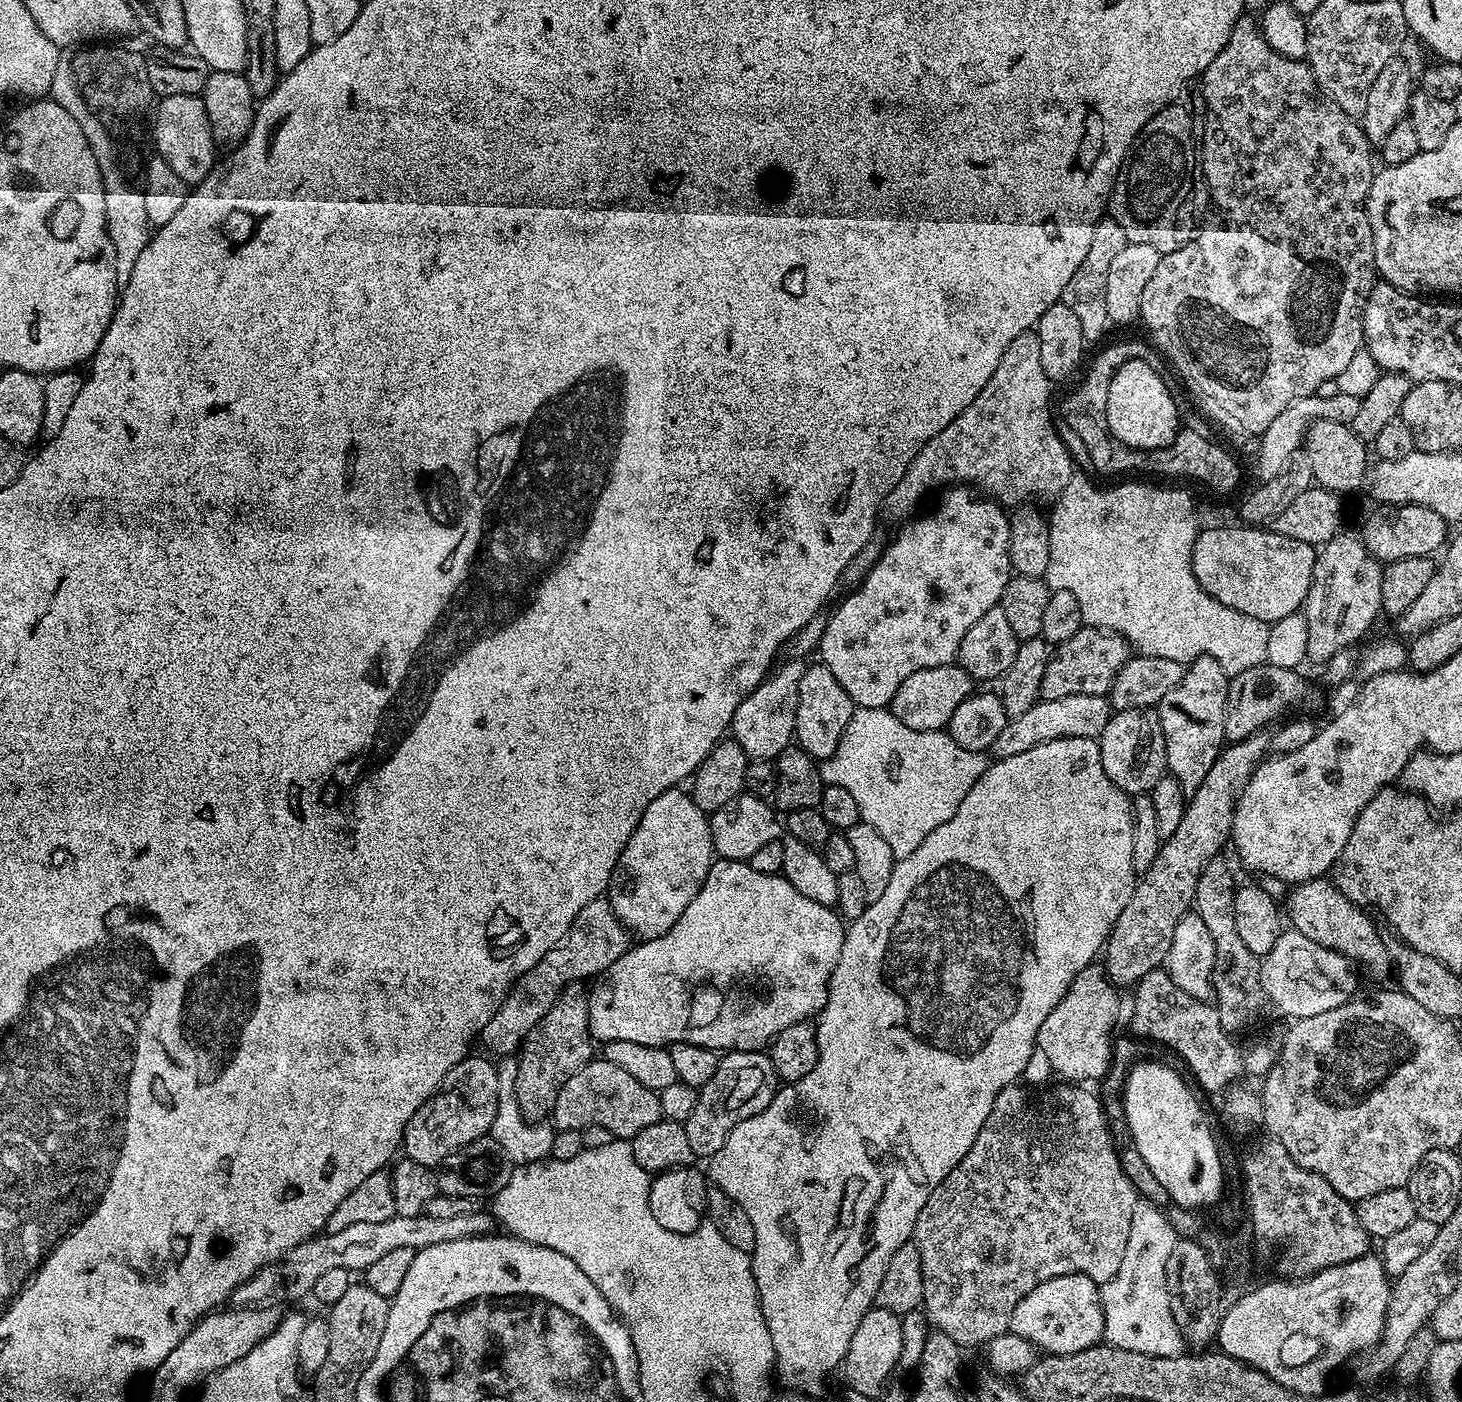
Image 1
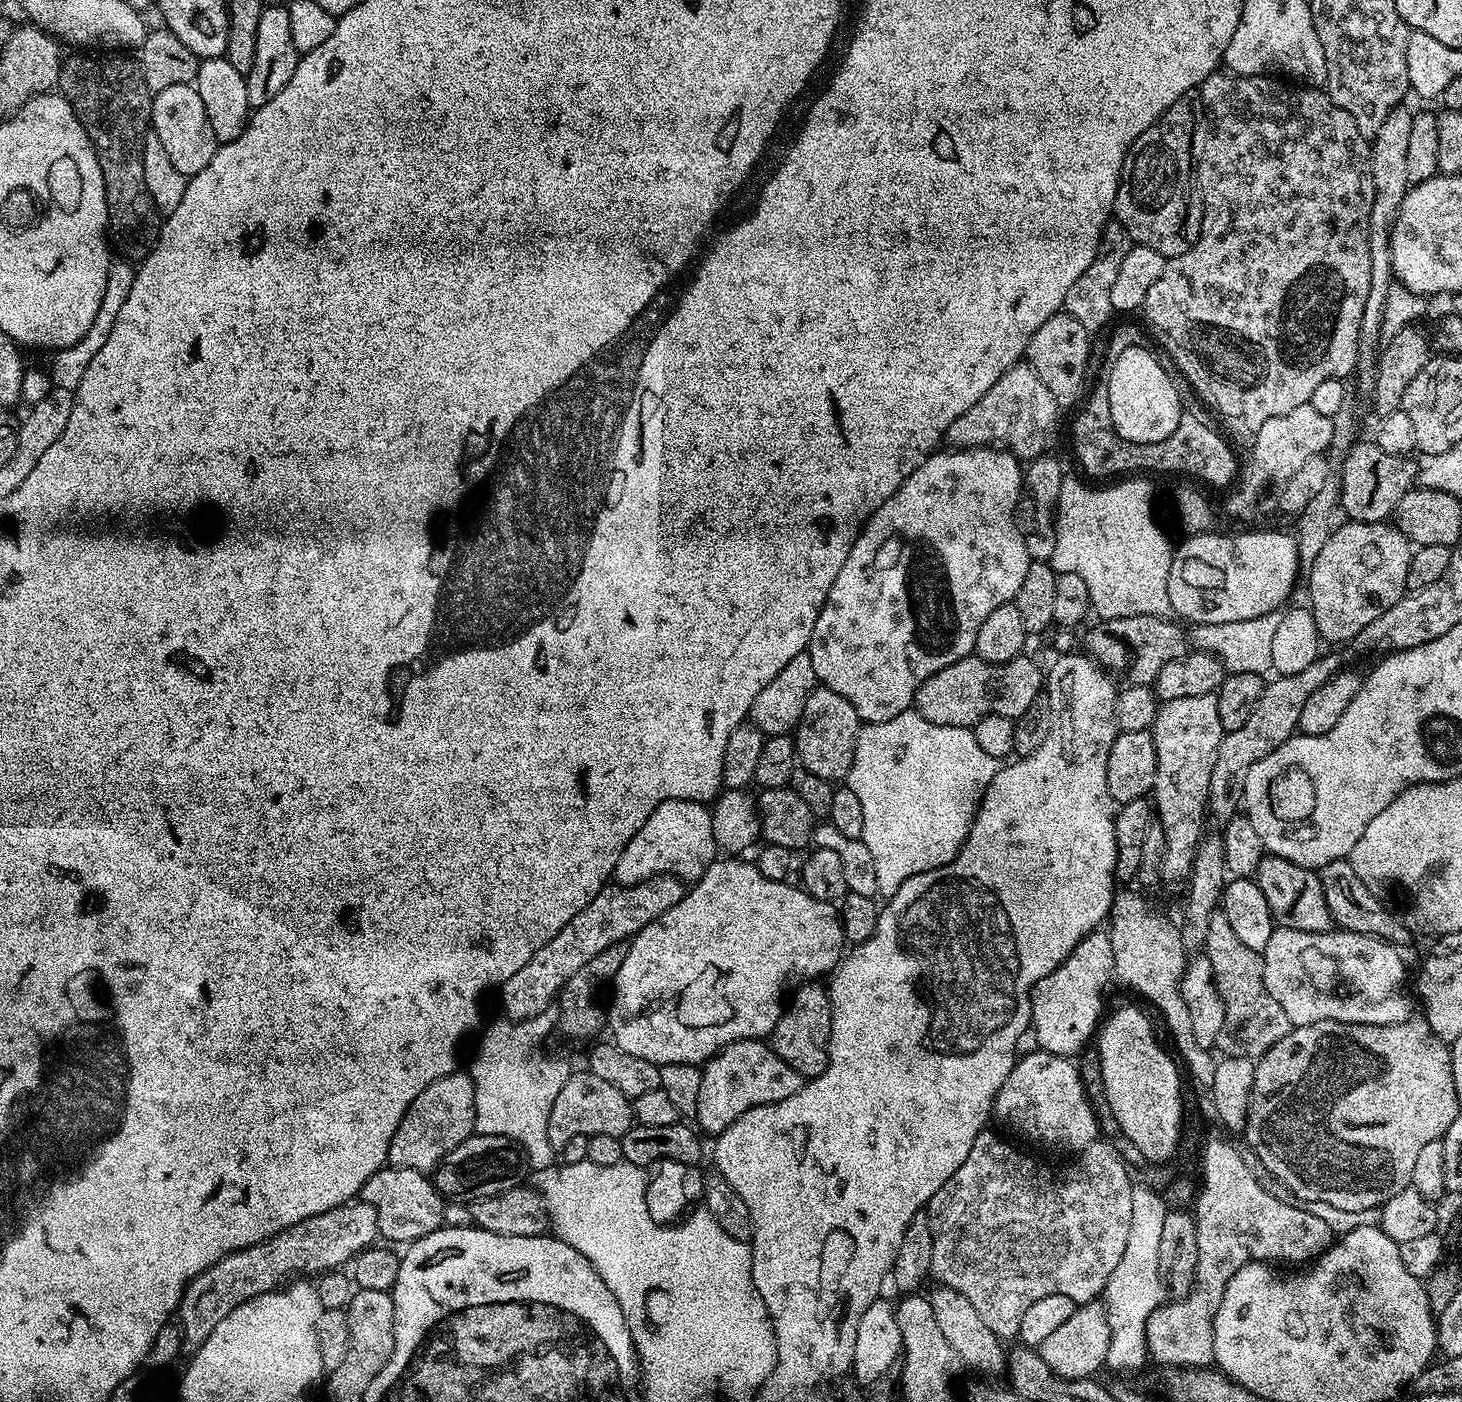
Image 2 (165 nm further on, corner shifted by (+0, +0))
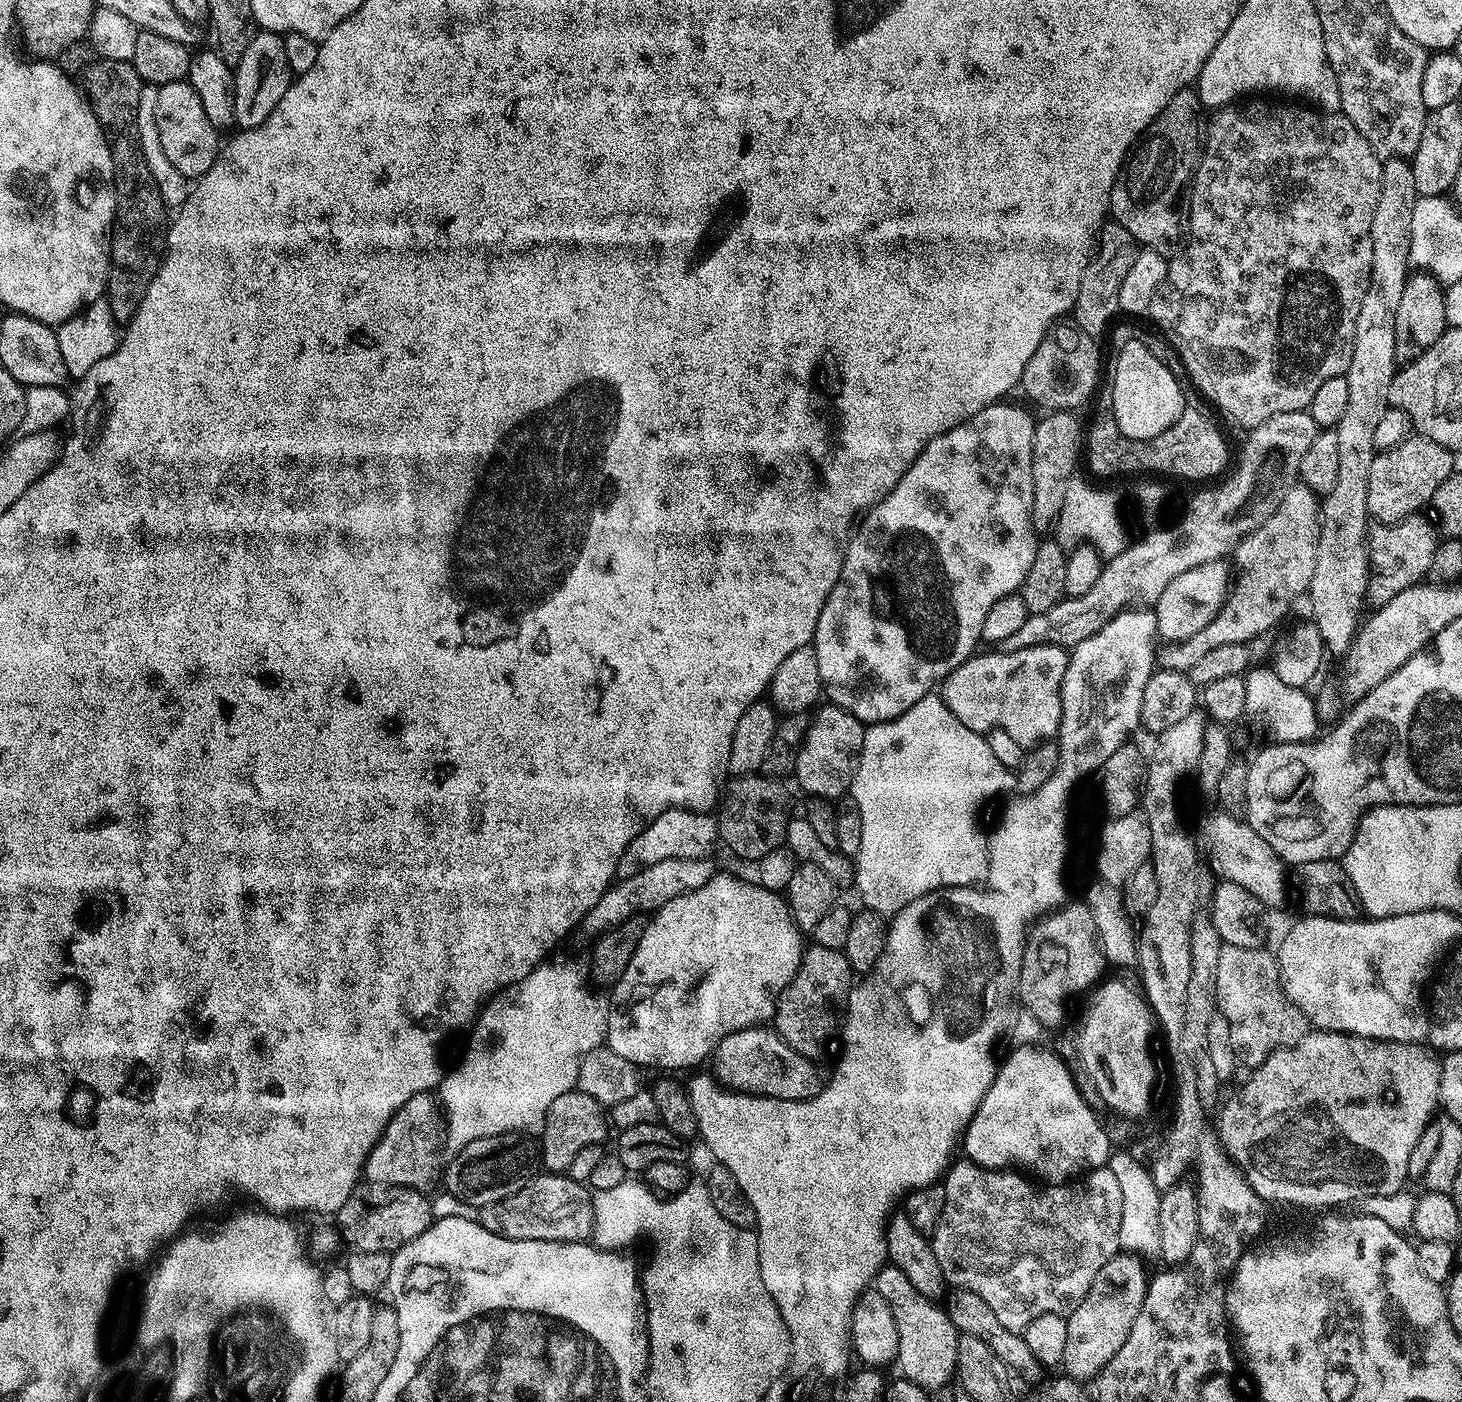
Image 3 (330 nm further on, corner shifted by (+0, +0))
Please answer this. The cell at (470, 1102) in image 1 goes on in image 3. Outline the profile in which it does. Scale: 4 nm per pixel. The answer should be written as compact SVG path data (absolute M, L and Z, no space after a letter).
M427 1092L414 1094L414 1098L410 1098L410 1102L403 1104L390 1118L386 1130L380 1135L380 1141L370 1150L362 1176L369 1185L423 1193L435 1180L437 1183L442 1168L441 1152L442 1109L437 1097Z

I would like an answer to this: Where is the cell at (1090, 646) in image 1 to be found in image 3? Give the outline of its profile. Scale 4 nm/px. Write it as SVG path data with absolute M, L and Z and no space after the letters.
M1302 482L1293 483L1292 487L1280 500L1276 512L1262 522L1250 534L1246 534L1236 544L1234 557L1236 556L1236 568L1234 564L1234 579L1231 581L1224 604L1218 610L1218 614L1194 638L1179 642L1168 642L1158 652L1158 664L1160 668L1169 668L1175 672L1191 673L1193 666L1203 658L1210 650L1218 646L1226 646L1226 642L1238 642L1248 644L1255 636L1268 632L1288 611L1296 599L1303 597L1310 586L1310 578L1314 578L1314 562L1318 558L1318 542L1320 541L1320 506L1321 501L1315 492Z

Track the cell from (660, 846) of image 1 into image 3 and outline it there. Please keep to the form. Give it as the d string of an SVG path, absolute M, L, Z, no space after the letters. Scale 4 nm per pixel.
M671 808L658 814L658 818L654 818L654 822L650 822L650 826L646 826L646 830L642 830L642 834L638 834L638 838L634 838L630 846L626 846L616 867L616 875L619 879L625 880L638 874L638 870L646 866L654 866L654 862L663 862L665 858L708 856L712 843L715 845L717 840L715 815L692 812L689 808Z

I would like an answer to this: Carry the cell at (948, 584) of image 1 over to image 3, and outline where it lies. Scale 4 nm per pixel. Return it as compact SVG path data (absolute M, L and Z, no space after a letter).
M1001 402L986 406L986 410L978 410L974 418L934 438L934 442L930 442L930 446L926 446L926 450L918 454L910 470L902 474L898 486L894 486L894 490L890 490L886 498L882 498L868 509L848 541L842 574L838 582L834 582L834 590L830 590L830 598L826 606L822 606L822 614L818 614L814 647L818 658L818 674L823 695L828 696L827 699L842 710L854 714L854 718L858 718L865 725L880 724L884 720L898 718L898 714L910 710L914 702L929 695L959 664L969 660L969 657L977 651L976 644L981 643L982 621L986 619L990 606L994 606L998 598L1019 593L1022 582L1026 578L1026 570L1030 570L1030 565L1034 563L1038 543L1038 533L1032 525L1032 503L1034 502L1032 455L1034 454L1036 420L1026 409L1008 403Z

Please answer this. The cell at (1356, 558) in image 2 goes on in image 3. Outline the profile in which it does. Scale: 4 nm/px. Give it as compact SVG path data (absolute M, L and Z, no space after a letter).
M1413 514L1393 524L1376 522L1368 530L1368 600L1379 606L1390 602L1394 594L1402 594L1410 586L1421 583L1431 573L1434 550L1438 543L1438 528L1424 514Z

